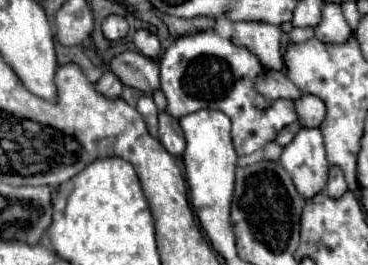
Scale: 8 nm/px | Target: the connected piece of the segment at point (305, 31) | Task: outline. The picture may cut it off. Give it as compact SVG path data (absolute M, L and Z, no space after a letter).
M295 27L289 33L291 43L303 43L303 41L309 41L309 39L313 39L313 27Z

